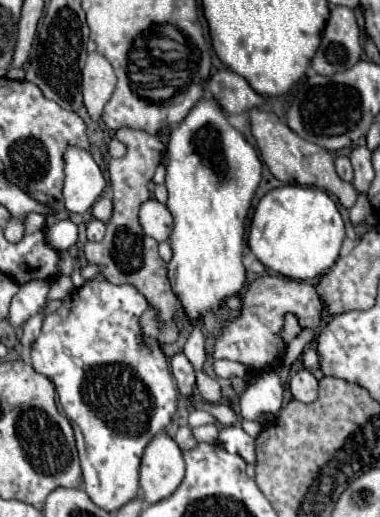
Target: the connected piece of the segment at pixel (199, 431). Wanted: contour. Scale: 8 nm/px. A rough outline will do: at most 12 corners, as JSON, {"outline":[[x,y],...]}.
{"outline":[[214,424],[192,428],[198,442],[218,442],[218,428]]}

